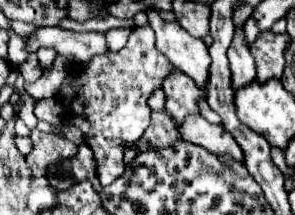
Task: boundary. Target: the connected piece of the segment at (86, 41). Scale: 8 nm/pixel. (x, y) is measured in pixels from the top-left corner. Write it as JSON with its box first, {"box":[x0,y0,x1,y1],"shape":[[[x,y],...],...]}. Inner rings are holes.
{"box":[27,27,107,63],"shape":[[[41,27],[27,39],[27,53],[35,53],[39,47],[51,47],[59,55],[75,63],[85,63],[91,57],[107,51],[103,33],[73,33],[61,27]]]}

